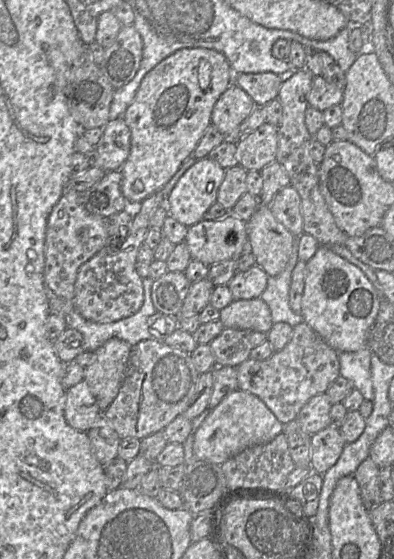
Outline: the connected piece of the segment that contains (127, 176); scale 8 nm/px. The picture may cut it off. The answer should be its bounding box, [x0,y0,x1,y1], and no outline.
[120,48,235,206]

